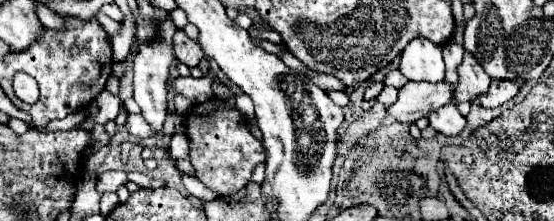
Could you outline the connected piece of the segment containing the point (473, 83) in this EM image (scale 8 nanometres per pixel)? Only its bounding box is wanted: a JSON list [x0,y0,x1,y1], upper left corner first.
[454,53,490,103]

